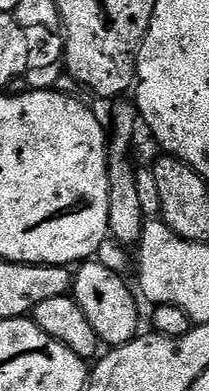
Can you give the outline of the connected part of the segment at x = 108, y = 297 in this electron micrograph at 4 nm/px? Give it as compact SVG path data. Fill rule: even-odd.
M98 259L87 260L85 263L79 264L77 269L72 277L72 296L74 302L80 307L80 311L84 311L84 315L88 315L88 323L92 323L92 331L96 331L99 342L106 347L117 347L119 345L127 345L127 343L134 340L135 337L139 336L139 298L136 296L135 290L133 288L130 290L108 266L101 265L101 263L98 262Z

